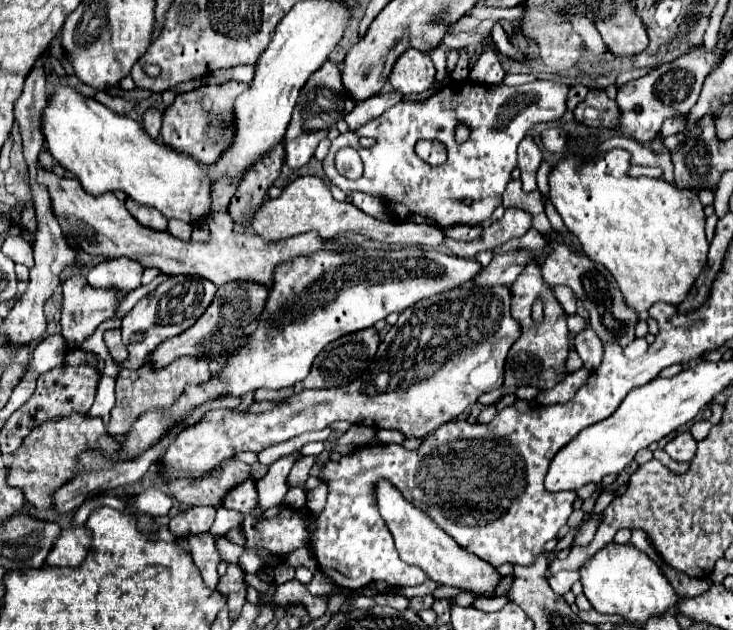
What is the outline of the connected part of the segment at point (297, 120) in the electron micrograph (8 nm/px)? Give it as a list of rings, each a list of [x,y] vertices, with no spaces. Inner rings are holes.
[[[326,61],[302,87],[300,95],[298,95],[298,103],[294,107],[292,119],[290,119],[290,127],[286,131],[284,137],[284,145],[286,145],[286,163],[290,169],[300,169],[302,165],[308,163],[308,159],[314,155],[320,139],[324,139],[330,131],[330,127],[334,123],[338,123],[340,119],[344,119],[352,109],[356,107],[356,101],[350,97],[350,93],[344,89],[342,85],[342,77],[340,77],[340,69],[338,63],[334,61]]]

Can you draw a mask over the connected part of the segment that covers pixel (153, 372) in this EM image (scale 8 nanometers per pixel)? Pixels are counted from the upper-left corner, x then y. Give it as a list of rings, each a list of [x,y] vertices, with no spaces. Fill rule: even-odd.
[[[180,357],[162,369],[156,369],[150,361],[146,361],[138,369],[122,369],[116,377],[116,405],[110,411],[112,419],[108,423],[108,433],[116,437],[126,435],[126,431],[142,411],[148,411],[150,407],[170,407],[170,403],[174,403],[174,397],[182,393],[182,387],[186,387],[186,383],[202,383],[206,379],[210,379],[210,369],[204,357]]]

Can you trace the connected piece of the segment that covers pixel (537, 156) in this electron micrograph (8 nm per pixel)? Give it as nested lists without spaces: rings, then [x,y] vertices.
[[[524,137],[518,145],[518,167],[522,171],[522,189],[534,191],[536,189],[536,169],[542,163],[540,145],[532,137]]]

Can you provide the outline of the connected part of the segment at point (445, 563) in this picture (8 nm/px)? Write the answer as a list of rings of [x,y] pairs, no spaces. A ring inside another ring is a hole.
[[[380,479],[374,487],[374,495],[376,495],[380,515],[386,521],[390,533],[394,535],[396,549],[406,563],[418,565],[438,585],[454,585],[460,589],[470,589],[470,591],[474,591],[474,595],[480,595],[480,593],[486,597],[492,595],[496,583],[500,581],[500,575],[496,573],[496,569],[490,563],[486,563],[484,559],[470,555],[470,551],[462,549],[420,507],[416,507],[414,503],[404,499],[404,495],[390,481]]]

